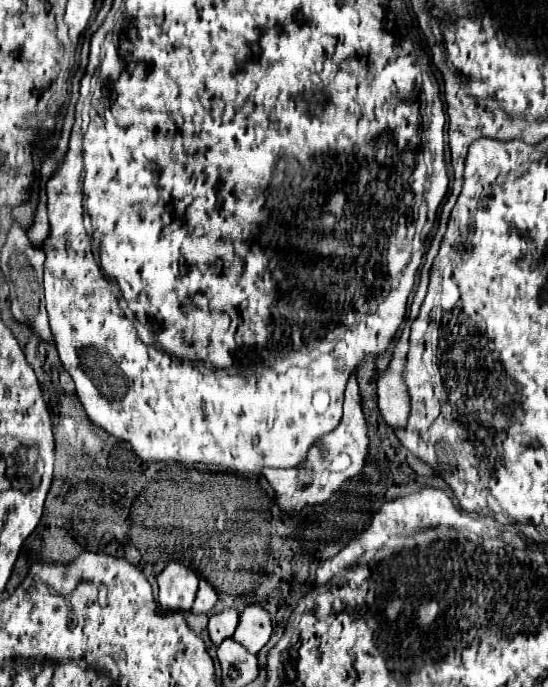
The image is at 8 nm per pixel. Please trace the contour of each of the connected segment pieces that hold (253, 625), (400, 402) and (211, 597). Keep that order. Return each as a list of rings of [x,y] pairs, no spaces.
[[[248,605],[240,613],[240,623],[234,633],[234,641],[238,641],[242,647],[246,647],[250,653],[258,655],[258,651],[270,641],[272,635],[272,621],[268,611],[264,611],[260,605]]]
[[[408,327],[402,331],[400,341],[396,343],[392,363],[388,371],[378,377],[378,407],[390,429],[404,429],[410,417],[410,395],[404,383],[404,367],[406,355],[410,347],[410,331]]]
[[[202,579],[202,581],[200,581],[200,589],[198,589],[198,593],[196,593],[196,601],[194,601],[194,605],[192,605],[192,613],[200,615],[200,613],[212,611],[214,605],[216,605],[216,601],[218,601],[216,589],[214,589],[206,579]]]

